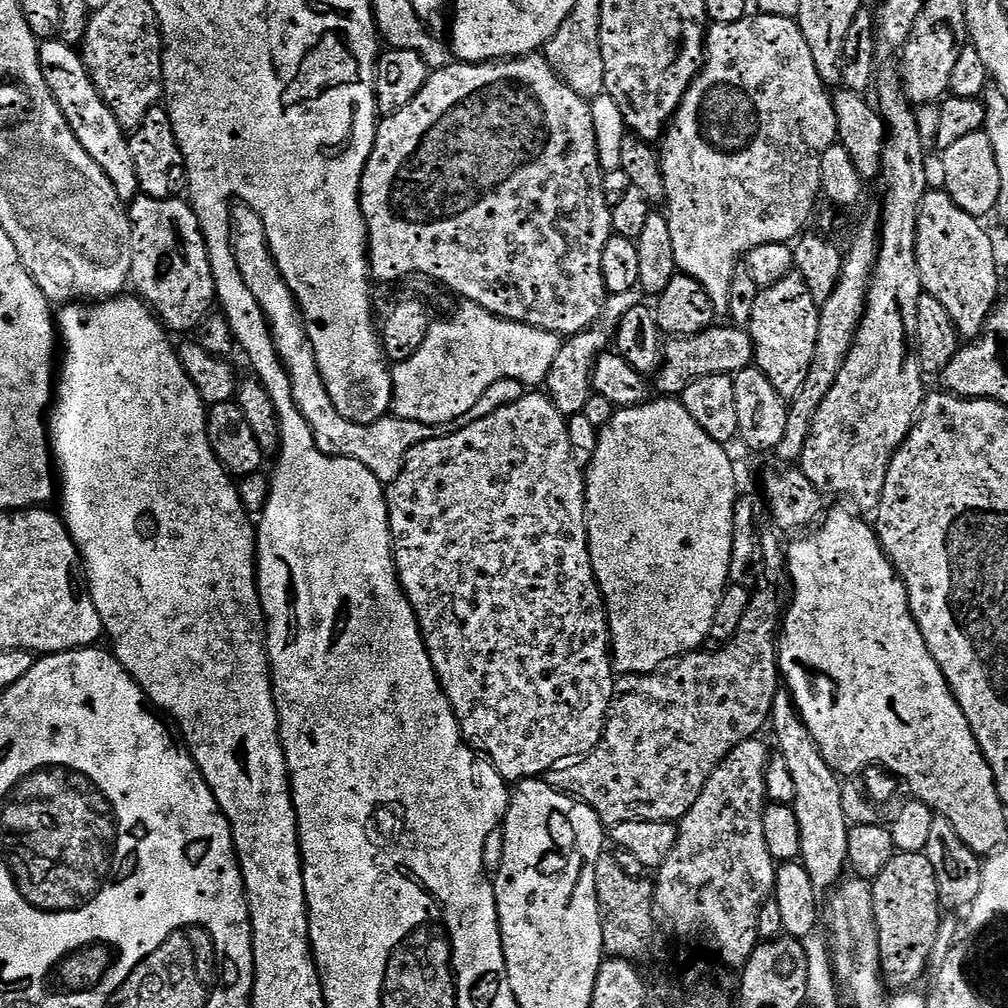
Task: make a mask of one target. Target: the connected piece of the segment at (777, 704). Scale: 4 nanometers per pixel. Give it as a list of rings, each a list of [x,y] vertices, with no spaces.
[[[777,691],[770,717],[770,732],[776,735],[778,755],[786,758],[786,767],[794,778],[794,805],[798,814],[798,826],[802,830],[802,850],[800,860],[806,866],[806,874],[810,874],[810,882],[814,882],[814,890],[819,894],[828,894],[839,885],[848,868],[848,829],[850,827],[846,814],[842,810],[842,780],[833,770],[826,758],[822,758],[822,750],[818,750],[818,742],[810,734],[796,709],[791,692]]]

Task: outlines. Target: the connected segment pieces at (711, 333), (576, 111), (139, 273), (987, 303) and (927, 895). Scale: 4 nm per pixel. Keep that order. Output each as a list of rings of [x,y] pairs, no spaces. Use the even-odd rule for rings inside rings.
[[[713,326],[693,336],[674,336],[663,345],[660,367],[654,373],[654,388],[660,391],[657,393],[661,397],[679,397],[690,382],[698,382],[698,378],[706,378],[710,374],[733,377],[753,367],[756,350],[751,334],[740,326],[720,327]]]
[[[533,54],[515,60],[506,60],[503,62],[489,62],[487,64],[465,64],[463,62],[453,62],[446,66],[445,69],[433,71],[428,77],[426,86],[422,86],[422,90],[418,90],[418,98],[414,98],[414,102],[410,102],[410,106],[402,106],[402,110],[398,110],[394,114],[383,117],[376,125],[376,137],[374,138],[374,146],[370,150],[370,158],[364,167],[362,174],[362,182],[360,183],[360,205],[362,206],[362,214],[364,221],[368,227],[368,270],[373,281],[384,284],[392,284],[395,280],[404,280],[407,276],[425,276],[428,280],[437,280],[444,288],[450,288],[457,292],[461,297],[461,301],[477,304],[479,308],[485,308],[490,314],[500,316],[504,320],[513,320],[519,324],[526,326],[534,326],[538,330],[546,330],[554,335],[567,338],[577,336],[579,332],[584,332],[587,328],[592,327],[601,319],[604,311],[604,301],[606,293],[604,290],[604,279],[602,278],[602,252],[606,250],[606,242],[614,235],[612,231],[612,210],[610,207],[610,196],[604,193],[604,180],[606,174],[600,168],[598,162],[598,146],[594,142],[594,118],[592,117],[592,105],[589,101],[582,99],[578,94],[574,94],[574,90],[570,90],[570,86],[566,86],[562,82],[562,78],[558,78],[558,74],[554,74],[554,70],[548,65],[548,61],[543,55]]]
[[[141,194],[131,201],[130,215],[132,218],[130,284],[135,295],[160,317],[169,333],[191,333],[210,315],[217,303],[208,243],[204,240],[196,211],[184,198],[159,200]]]
[[[930,190],[922,202],[922,210],[918,216],[918,238],[916,239],[916,253],[918,254],[918,270],[924,292],[938,298],[942,306],[950,314],[957,332],[965,341],[971,342],[988,327],[988,317],[997,307],[996,295],[1000,292],[1001,269],[996,267],[994,258],[994,236],[983,228],[981,221],[975,216],[966,214],[948,197],[947,191]]]
[[[902,852],[871,885],[880,943],[880,971],[889,989],[911,989],[924,967],[929,967],[940,930],[942,909],[934,866],[930,866],[930,858],[923,852]]]

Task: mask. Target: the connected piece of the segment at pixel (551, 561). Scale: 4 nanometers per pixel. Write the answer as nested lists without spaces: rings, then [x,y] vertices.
[[[529,391],[518,402],[510,402],[510,406],[502,406],[502,410],[494,410],[494,414],[486,414],[486,418],[478,418],[478,422],[470,422],[455,430],[449,431],[447,436],[434,438],[414,446],[404,459],[402,474],[394,478],[394,482],[387,485],[386,495],[388,497],[388,521],[392,531],[392,555],[396,558],[396,573],[400,579],[402,590],[410,602],[410,606],[416,615],[416,621],[420,623],[420,633],[424,639],[426,650],[430,654],[430,662],[436,671],[436,677],[440,688],[446,694],[450,706],[460,723],[460,732],[464,735],[468,745],[473,748],[481,757],[488,759],[498,770],[498,774],[506,782],[519,782],[521,780],[535,780],[544,777],[547,772],[553,772],[555,768],[567,766],[583,757],[591,754],[600,744],[604,737],[604,723],[608,721],[608,708],[612,704],[612,685],[614,683],[614,661],[610,647],[608,634],[608,609],[604,607],[604,596],[596,581],[596,575],[590,562],[590,550],[588,549],[588,503],[584,497],[585,469],[574,462],[574,454],[570,454],[570,434],[568,433],[568,421],[554,406],[552,399],[543,391]]]

